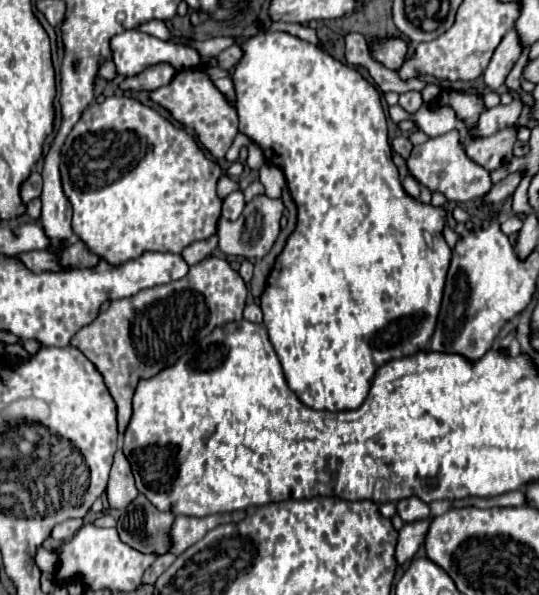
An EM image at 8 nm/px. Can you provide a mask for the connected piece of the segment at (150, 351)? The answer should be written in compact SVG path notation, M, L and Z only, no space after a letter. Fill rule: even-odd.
M208 256L196 266L190 266L188 274L180 280L154 286L148 290L140 290L136 296L114 300L106 312L100 312L94 322L80 328L70 344L78 348L102 374L106 388L110 390L116 406L118 406L118 434L124 434L128 428L128 422L132 418L132 394L140 380L156 376L160 370L174 366L180 356L186 352L190 340L196 334L210 334L214 328L224 326L234 320L242 320L242 310L246 306L248 288L240 274L232 270L232 266L218 256Z

